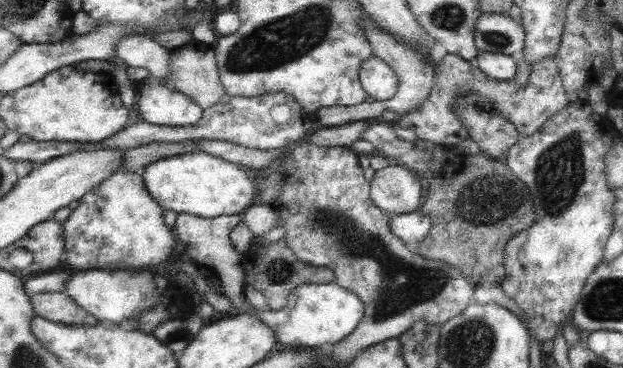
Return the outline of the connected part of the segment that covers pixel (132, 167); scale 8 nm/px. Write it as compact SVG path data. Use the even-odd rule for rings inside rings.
M188 139L188 141L180 141L180 143L158 143L152 141L144 147L138 149L130 149L124 151L124 163L122 167L130 173L138 173L144 167L160 161L160 159L168 159L168 157L176 157L176 155L186 155L198 149L198 141ZM194 147L194 149L192 149Z

